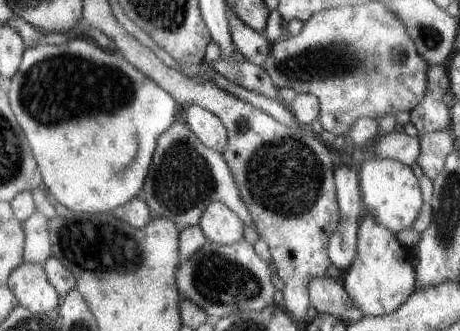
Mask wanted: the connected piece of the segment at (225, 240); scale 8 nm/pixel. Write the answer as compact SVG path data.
M222 201L214 202L201 221L202 229L212 242L231 246L244 239L242 220Z

